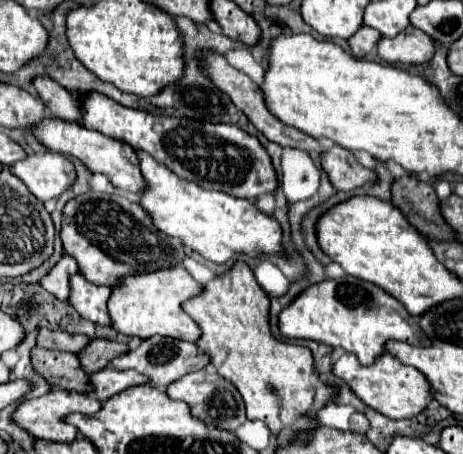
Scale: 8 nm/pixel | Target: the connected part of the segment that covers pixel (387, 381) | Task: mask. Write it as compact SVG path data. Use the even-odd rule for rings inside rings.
M343 353L341 359L337 359L335 365L333 365L333 373L337 377L345 379L347 385L355 391L355 395L363 403L367 403L369 407L377 409L379 413L383 413L383 415L387 415L391 419L417 417L433 401L429 381L425 379L425 375L415 367L403 365L401 361L397 361L389 353L381 355L381 359L377 359L377 363L373 363L373 367L361 365L353 353Z

